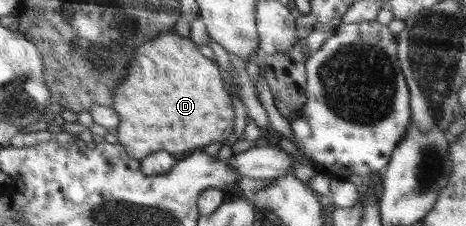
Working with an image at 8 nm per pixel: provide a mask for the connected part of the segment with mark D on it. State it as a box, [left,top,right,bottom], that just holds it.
[112,31,234,161]

